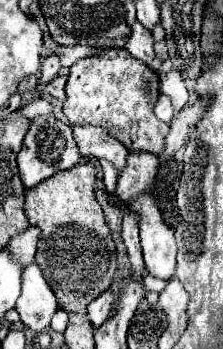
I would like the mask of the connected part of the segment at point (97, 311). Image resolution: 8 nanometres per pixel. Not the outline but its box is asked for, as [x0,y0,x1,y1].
[88,291,114,329]

